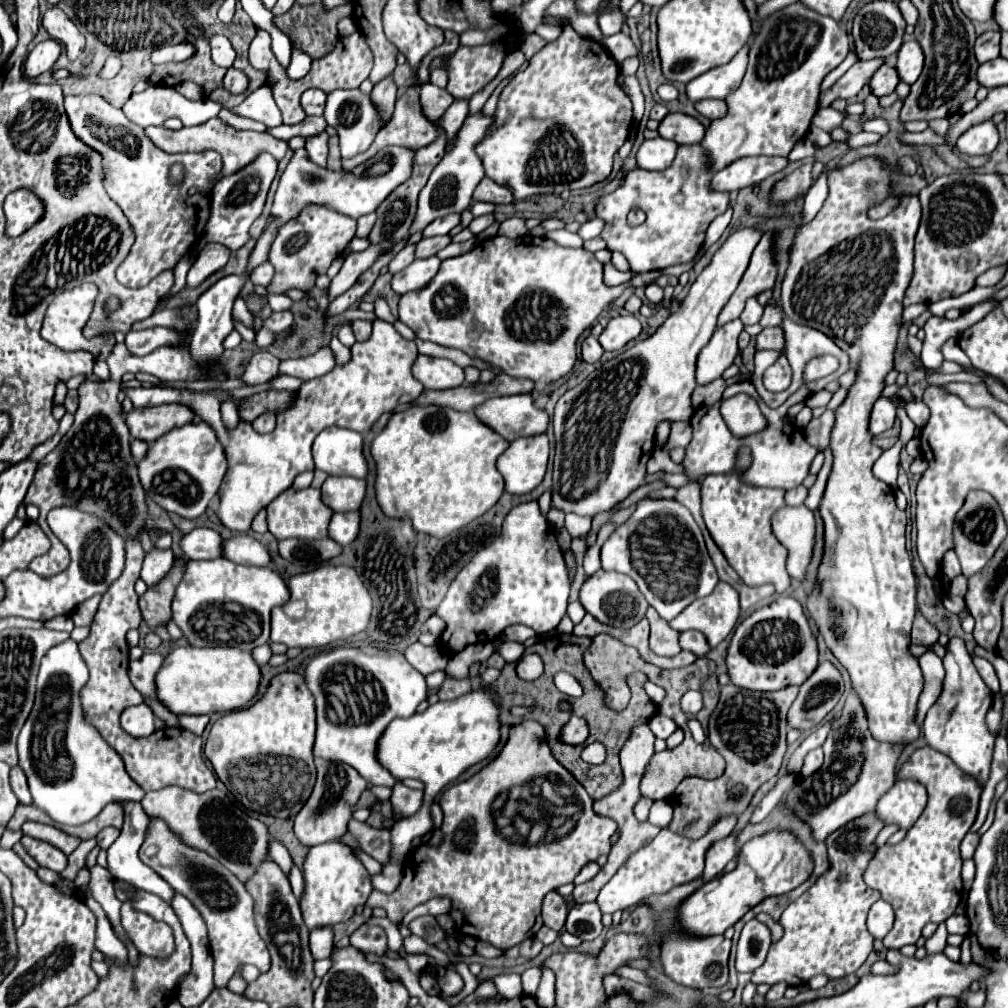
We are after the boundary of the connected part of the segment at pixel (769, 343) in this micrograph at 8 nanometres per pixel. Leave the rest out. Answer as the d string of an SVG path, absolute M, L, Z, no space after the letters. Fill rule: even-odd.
M765 328L757 336L757 350L781 350L783 348L783 330L777 328Z

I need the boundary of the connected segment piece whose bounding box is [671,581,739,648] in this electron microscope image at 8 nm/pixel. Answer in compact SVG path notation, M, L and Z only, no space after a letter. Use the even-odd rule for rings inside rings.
M719 581L715 590L695 604L687 606L675 620L677 630L699 630L711 648L729 636L739 618L739 596L728 583Z

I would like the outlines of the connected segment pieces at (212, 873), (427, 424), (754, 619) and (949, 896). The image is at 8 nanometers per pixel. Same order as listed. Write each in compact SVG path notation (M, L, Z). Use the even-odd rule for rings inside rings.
M155 820L155 842L151 844L149 840L147 844L143 844L139 850L139 858L145 864L149 864L163 880L167 880L173 890L187 896L193 902L193 906L201 912L209 930L211 954L215 958L217 988L225 988L239 966L253 964L261 972L269 970L271 958L255 926L251 894L237 880L235 874L231 874L223 864L219 864L209 854L187 848L183 842L179 842L177 836L171 834L171 830L163 820ZM151 848L153 848L153 854L151 854Z
M411 406L389 418L387 426L371 442L375 460L375 498L385 516L411 518L417 532L443 538L483 516L503 494L503 476L495 462L507 450L507 440L481 424L473 412L457 412L451 408Z
M779 596L769 606L749 614L735 630L727 654L729 678L747 690L781 690L791 684L801 686L817 668L817 642L801 604L791 596Z
M933 748L915 750L899 772L899 778L903 776L921 782L929 792L929 802L921 818L907 832L907 838L901 844L883 846L881 852L877 850L865 872L865 884L879 890L881 898L895 910L895 924L883 938L885 948L915 944L925 924L945 922L959 906L963 890L959 844L975 822L983 792L973 776L967 776L949 756Z

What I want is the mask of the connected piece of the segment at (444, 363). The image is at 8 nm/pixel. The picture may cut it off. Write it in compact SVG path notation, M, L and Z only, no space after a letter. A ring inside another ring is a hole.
M419 356L413 364L413 376L429 390L455 388L465 382L465 372L445 358Z

